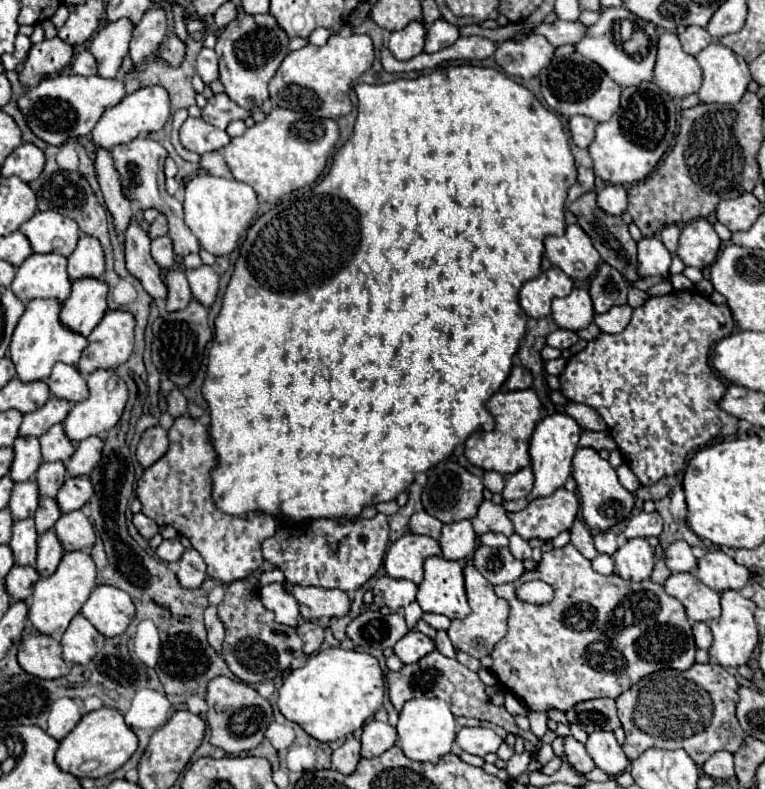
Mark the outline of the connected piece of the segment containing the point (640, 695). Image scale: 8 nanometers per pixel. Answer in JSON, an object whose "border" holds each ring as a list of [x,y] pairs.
{"border":[[[711,661],[707,665],[697,663],[691,669],[679,671],[679,673],[675,669],[663,669],[663,671],[655,671],[651,675],[643,677],[639,683],[635,683],[631,689],[627,689],[625,693],[621,693],[617,697],[617,715],[619,715],[625,735],[627,735],[625,745],[623,745],[625,755],[629,757],[629,761],[635,761],[643,751],[647,751],[651,747],[685,749],[687,755],[697,765],[701,765],[717,751],[735,753],[743,745],[743,735],[745,735],[735,717],[735,707],[739,701],[737,689],[739,689],[737,679],[715,661]]]}

